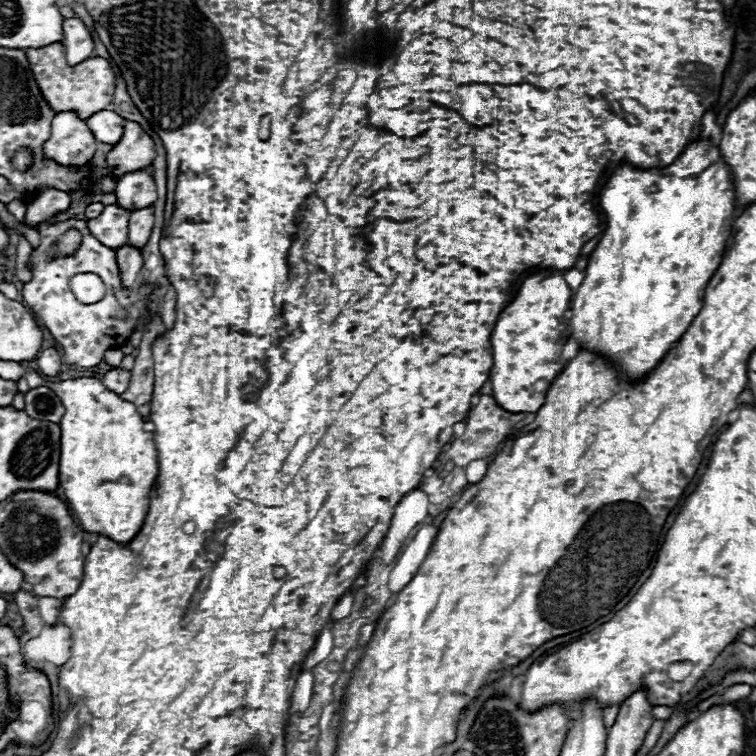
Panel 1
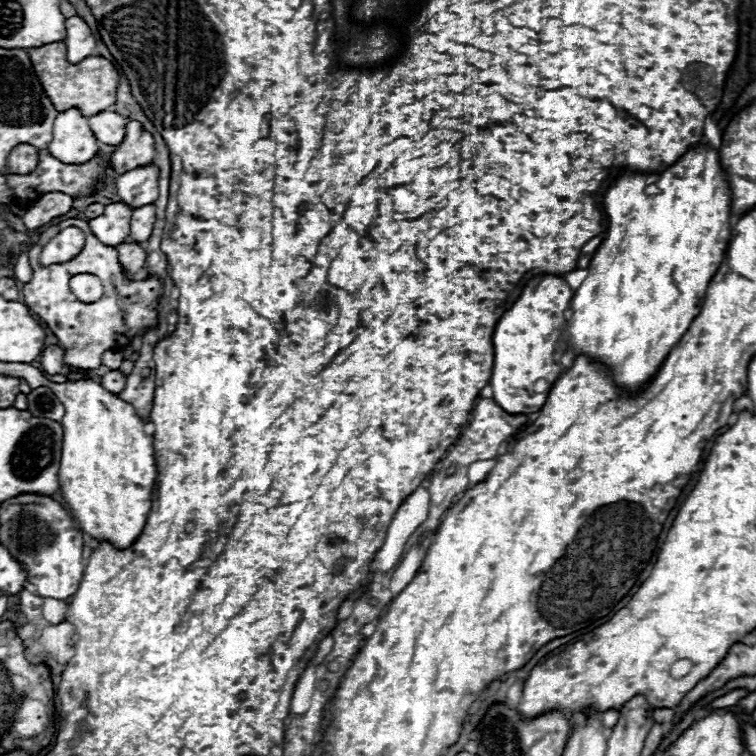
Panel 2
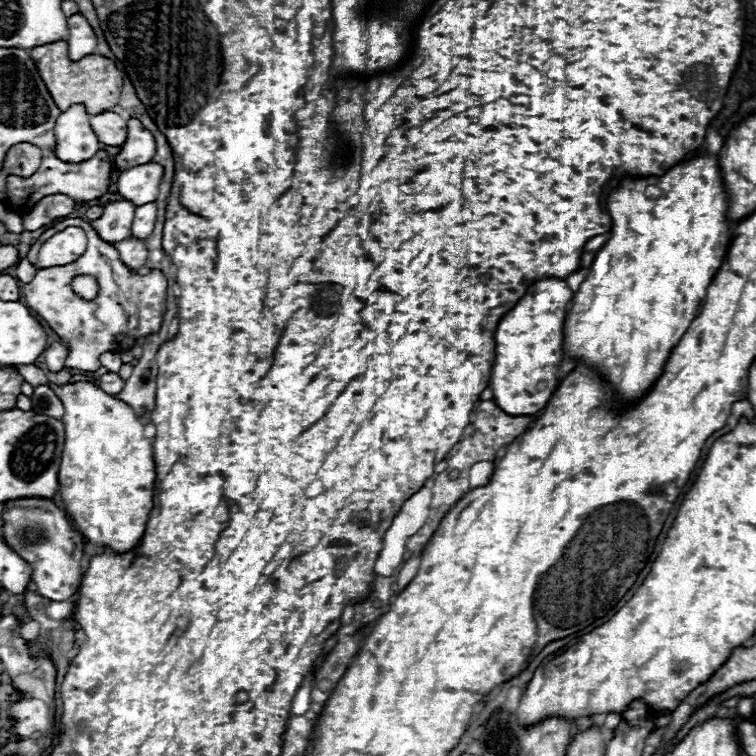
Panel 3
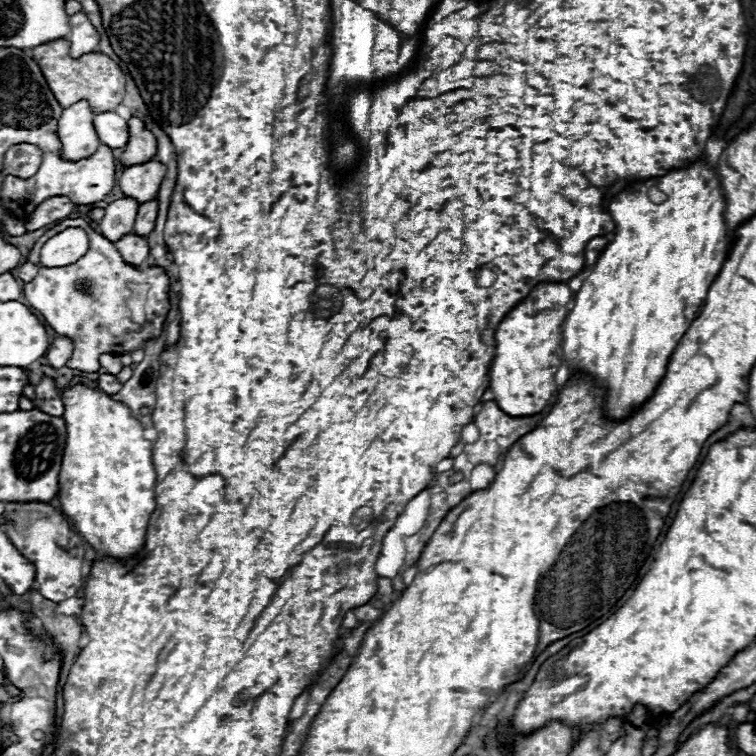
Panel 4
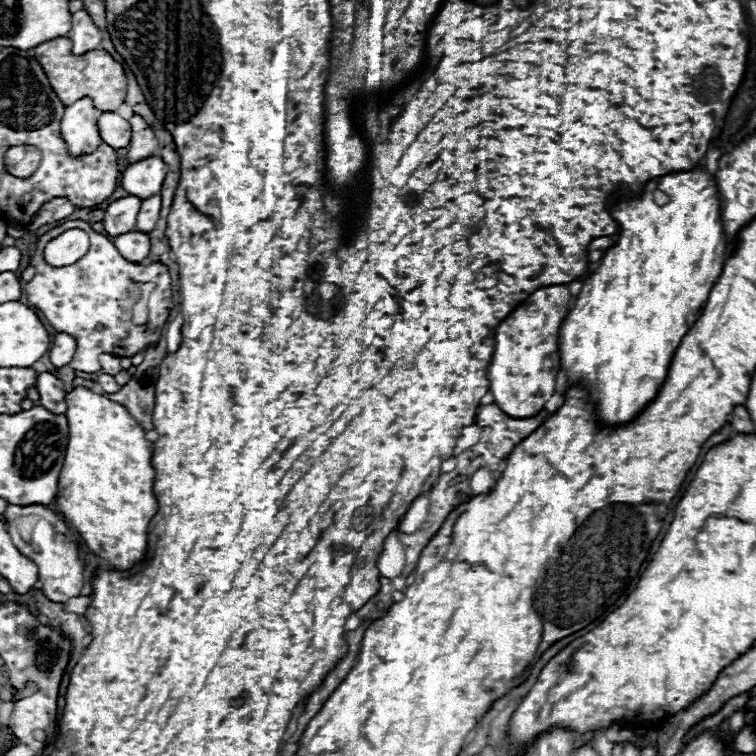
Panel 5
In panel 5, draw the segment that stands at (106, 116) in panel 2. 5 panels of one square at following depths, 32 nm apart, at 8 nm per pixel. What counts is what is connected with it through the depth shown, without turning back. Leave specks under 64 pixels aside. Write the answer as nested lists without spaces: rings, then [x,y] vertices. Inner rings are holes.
[[[104,112],[98,118],[98,130],[102,140],[112,146],[112,148],[126,148],[130,144],[132,138],[132,128],[130,122],[124,120],[120,114],[116,112]]]

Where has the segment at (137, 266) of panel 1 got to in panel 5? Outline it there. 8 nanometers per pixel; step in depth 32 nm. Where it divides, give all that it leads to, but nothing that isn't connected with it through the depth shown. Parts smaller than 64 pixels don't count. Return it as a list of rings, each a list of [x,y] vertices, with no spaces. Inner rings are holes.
[[[130,230],[116,236],[114,244],[118,246],[124,258],[130,258],[132,262],[142,262],[144,258],[148,258],[150,252],[150,234],[140,230]]]

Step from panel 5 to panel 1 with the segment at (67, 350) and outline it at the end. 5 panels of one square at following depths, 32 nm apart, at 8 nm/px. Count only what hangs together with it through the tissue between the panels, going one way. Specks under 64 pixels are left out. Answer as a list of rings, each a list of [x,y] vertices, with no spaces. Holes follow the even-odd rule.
[[[52,346],[44,350],[36,362],[38,362],[38,370],[44,376],[58,376],[62,370],[62,352],[56,346]]]

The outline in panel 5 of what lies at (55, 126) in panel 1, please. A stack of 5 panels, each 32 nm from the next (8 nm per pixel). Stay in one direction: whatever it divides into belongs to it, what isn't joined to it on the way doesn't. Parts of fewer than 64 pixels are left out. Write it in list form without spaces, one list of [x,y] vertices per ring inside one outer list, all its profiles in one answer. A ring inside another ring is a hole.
[[[82,98],[66,108],[66,114],[60,122],[60,130],[72,154],[90,154],[102,144],[98,132],[100,114],[102,112],[94,108],[92,98]]]

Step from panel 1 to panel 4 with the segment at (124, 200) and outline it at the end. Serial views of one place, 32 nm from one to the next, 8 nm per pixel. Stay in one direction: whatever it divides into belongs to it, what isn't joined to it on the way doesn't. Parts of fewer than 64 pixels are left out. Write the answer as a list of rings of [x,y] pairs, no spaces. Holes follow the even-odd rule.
[[[152,158],[142,164],[128,166],[120,174],[118,184],[120,184],[120,190],[128,198],[136,198],[142,204],[142,202],[152,200],[158,194],[164,174],[166,174],[166,166],[162,162],[158,162],[156,158]]]

